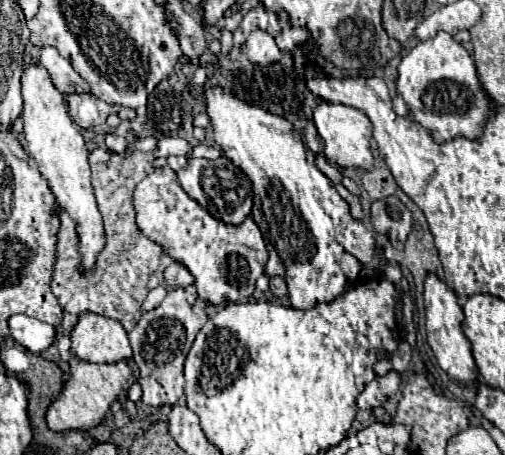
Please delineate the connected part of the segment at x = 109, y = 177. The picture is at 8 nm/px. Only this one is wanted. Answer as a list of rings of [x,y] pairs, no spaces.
[[[164,136],[158,141],[154,154],[133,152],[129,154],[129,158],[123,158],[105,148],[95,148],[89,154],[95,198],[105,220],[107,246],[99,254],[97,266],[91,272],[81,272],[79,252],[77,252],[77,232],[73,230],[73,220],[63,210],[57,210],[61,220],[61,230],[57,240],[57,262],[55,262],[51,288],[65,312],[71,312],[71,314],[95,312],[95,314],[119,320],[127,332],[135,328],[135,324],[141,318],[141,304],[149,292],[147,290],[149,276],[151,272],[157,270],[163,250],[155,242],[149,242],[149,238],[145,238],[137,230],[135,210],[133,210],[133,186],[137,186],[137,182],[141,182],[145,174],[153,172],[153,164],[151,164],[153,158],[182,156],[186,155],[187,151],[188,142],[185,139]]]

